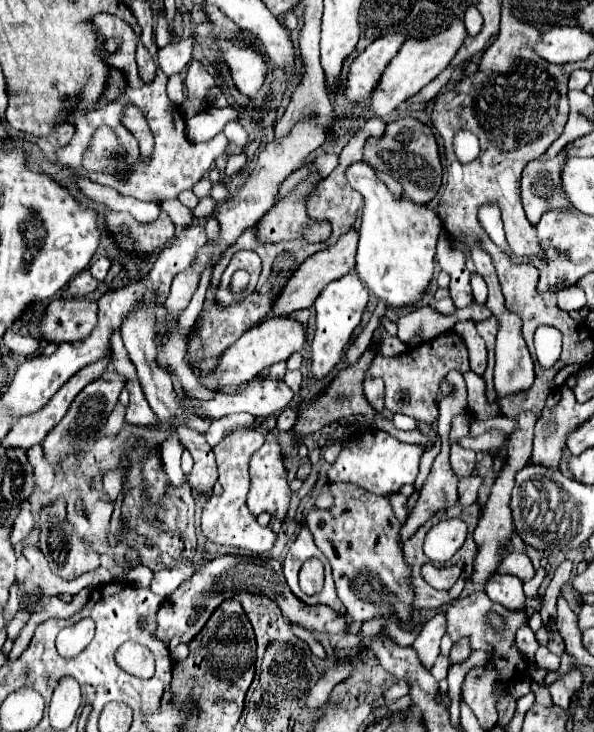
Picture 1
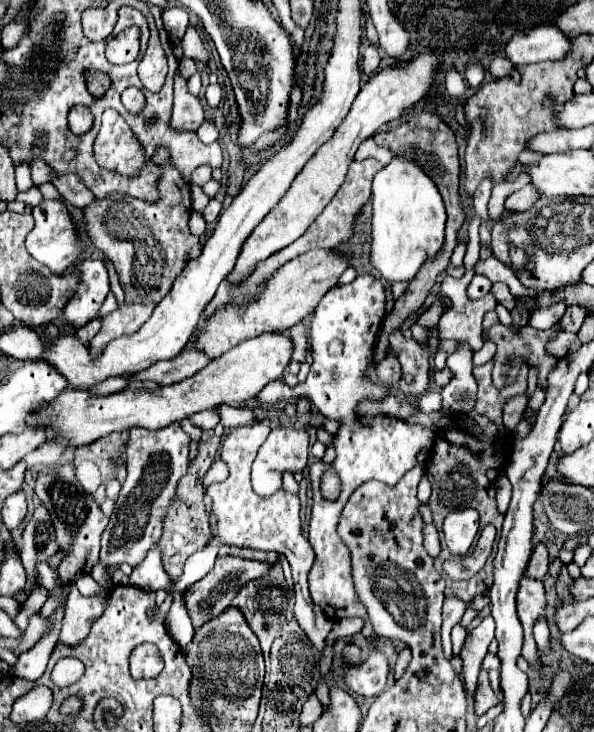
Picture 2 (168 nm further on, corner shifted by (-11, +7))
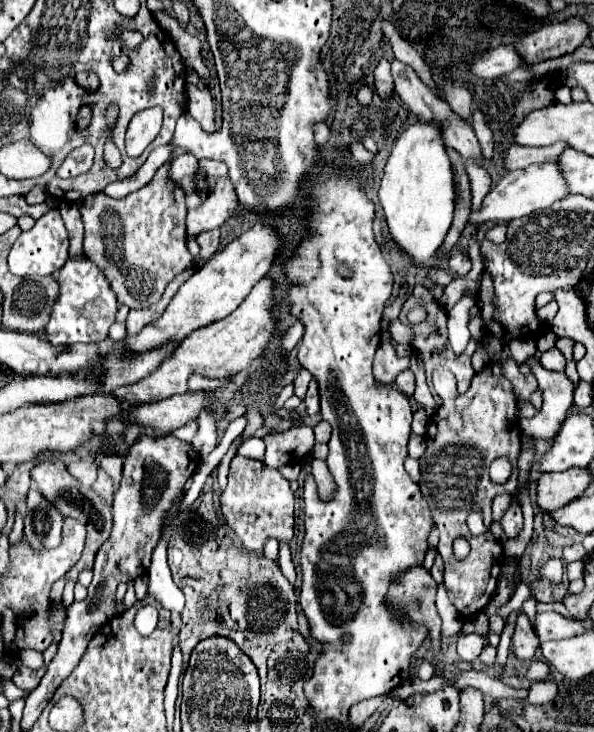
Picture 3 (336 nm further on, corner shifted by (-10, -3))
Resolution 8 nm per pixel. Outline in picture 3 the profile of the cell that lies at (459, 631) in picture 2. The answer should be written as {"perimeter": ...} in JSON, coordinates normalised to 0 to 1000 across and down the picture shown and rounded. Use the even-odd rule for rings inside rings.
{"perimeter":[[[781,866],[771,872],[771,893],[785,904],[800,902],[808,895],[811,883],[815,874],[805,866]]]}

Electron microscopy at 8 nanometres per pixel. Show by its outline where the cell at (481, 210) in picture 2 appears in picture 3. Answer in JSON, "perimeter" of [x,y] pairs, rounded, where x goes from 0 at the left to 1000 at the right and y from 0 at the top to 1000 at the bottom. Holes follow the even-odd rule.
{"perimeter":[[[801,148],[798,156],[795,156],[795,172],[798,172],[798,180],[805,186],[805,194],[808,194],[808,202],[811,202],[811,213],[818,219],[828,219],[828,210],[832,210],[832,180],[825,175],[825,167],[818,164],[818,156]]]}

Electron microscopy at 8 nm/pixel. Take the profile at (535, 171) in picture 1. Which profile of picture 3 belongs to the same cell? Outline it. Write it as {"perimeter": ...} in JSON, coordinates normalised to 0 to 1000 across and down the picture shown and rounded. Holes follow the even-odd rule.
{"perimeter":[[[838,303],[828,314],[818,317],[818,325],[828,328],[832,333],[842,333],[842,331],[848,331],[848,325],[852,325],[852,314],[855,314],[855,303]]]}

